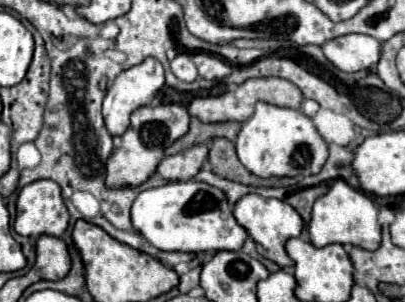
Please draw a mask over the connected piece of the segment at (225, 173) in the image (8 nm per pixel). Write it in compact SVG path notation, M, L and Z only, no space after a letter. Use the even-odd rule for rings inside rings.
M213 139L209 147L209 163L213 167L213 173L217 173L223 179L239 181L243 185L253 185L253 187L291 187L295 185L293 177L269 177L261 179L247 171L241 161L237 159L235 145L227 139Z

